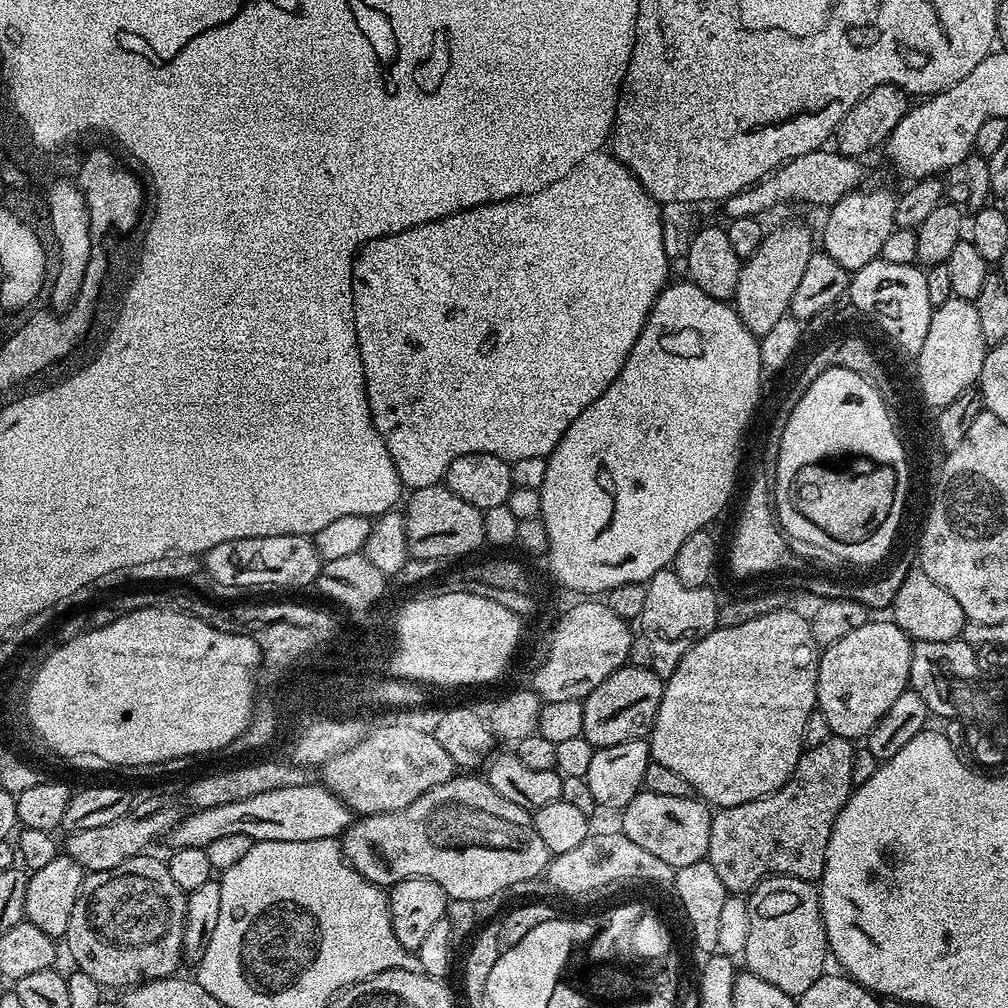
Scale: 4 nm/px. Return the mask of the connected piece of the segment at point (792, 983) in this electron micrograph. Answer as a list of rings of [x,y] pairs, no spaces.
[[[769,876],[767,880],[763,880],[761,884],[756,885],[747,900],[748,933],[744,936],[744,960],[748,963],[745,964],[747,971],[752,972],[758,978],[762,978],[762,982],[770,982],[770,986],[778,986],[778,990],[782,990],[787,996],[799,998],[802,994],[806,994],[806,990],[810,990],[810,986],[814,986],[814,982],[818,982],[818,978],[825,975],[824,963],[830,960],[830,949],[826,938],[826,930],[824,929],[824,919],[820,913],[820,893],[817,885],[813,881],[794,878],[793,876]]]

